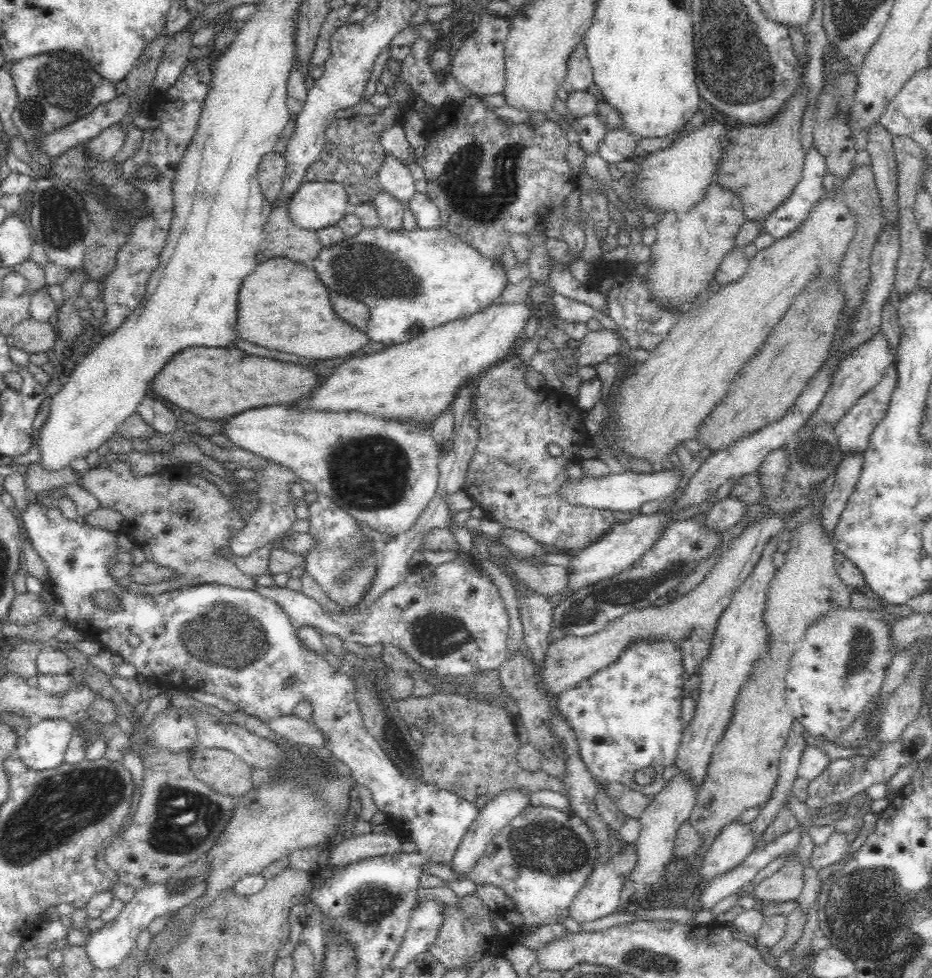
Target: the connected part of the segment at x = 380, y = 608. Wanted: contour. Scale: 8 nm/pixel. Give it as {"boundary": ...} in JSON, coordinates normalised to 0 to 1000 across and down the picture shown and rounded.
{"boundary":[[[503,567],[502,571],[491,569],[485,575],[474,576],[472,579],[455,576],[443,580],[433,595],[408,607],[388,627],[350,627],[324,605],[314,605],[309,601],[290,601],[277,596],[271,604],[300,620],[315,641],[320,640],[322,643],[332,639],[353,649],[363,649],[368,655],[376,654],[391,661],[416,656],[429,665],[432,664],[437,668],[436,671],[448,680],[472,691],[500,691],[519,685],[530,685],[543,675],[545,669],[543,652],[547,633],[541,615],[525,588],[518,585],[515,577]]]}

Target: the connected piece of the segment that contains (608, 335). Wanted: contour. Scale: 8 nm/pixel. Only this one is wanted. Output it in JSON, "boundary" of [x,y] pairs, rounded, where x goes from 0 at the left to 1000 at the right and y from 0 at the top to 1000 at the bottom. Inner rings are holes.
{"boundary":[[[642,336],[631,338],[623,348],[623,354],[617,357],[617,370],[619,376],[624,374],[638,374],[648,371],[652,364],[664,362],[667,354],[664,338],[655,336]]]}

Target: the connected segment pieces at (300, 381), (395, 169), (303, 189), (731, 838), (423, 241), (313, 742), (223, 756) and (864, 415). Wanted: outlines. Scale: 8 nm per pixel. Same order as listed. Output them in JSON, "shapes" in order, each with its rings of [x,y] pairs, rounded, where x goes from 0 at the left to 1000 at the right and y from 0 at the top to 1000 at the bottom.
{"shapes":[[[[210,354],[197,356],[197,359],[181,366],[163,390],[167,403],[172,403],[173,407],[189,413],[193,419],[206,421],[212,428],[223,429],[242,427],[269,417],[310,414],[336,402],[341,394],[341,384],[327,373],[264,362],[253,355]]],[[[415,160],[407,172],[408,192],[426,202],[435,214],[445,200],[445,184],[438,169],[429,164]]],[[[327,185],[307,208],[308,217],[318,231],[341,235],[361,230],[377,216],[371,193],[354,185]]],[[[779,843],[758,869],[749,888],[752,900],[762,900],[792,885],[808,870],[809,854],[806,843]]],[[[408,229],[343,255],[332,270],[352,299],[387,307],[396,315],[394,345],[414,355],[504,323],[525,313],[544,289],[535,264],[521,264],[474,231],[421,236]]],[[[313,729],[290,734],[284,739],[298,754],[318,760],[322,765],[328,767],[330,764],[345,765],[350,761],[348,749],[335,740],[333,736],[324,735]]],[[[214,765],[203,774],[208,793],[227,808],[258,816],[270,808],[269,783],[239,765]]],[[[961,372],[948,380],[946,389],[918,409],[918,413],[894,436],[902,462],[927,462],[936,441],[951,425],[962,392]]]]}

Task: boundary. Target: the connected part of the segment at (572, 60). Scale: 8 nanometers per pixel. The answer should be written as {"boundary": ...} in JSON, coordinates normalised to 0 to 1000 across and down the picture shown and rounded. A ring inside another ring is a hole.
{"boundary":[[[622,42],[609,58],[608,76],[603,90],[612,96],[617,93],[636,92],[636,71],[632,65],[630,51]]]}

